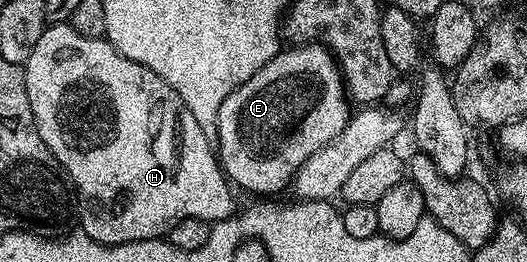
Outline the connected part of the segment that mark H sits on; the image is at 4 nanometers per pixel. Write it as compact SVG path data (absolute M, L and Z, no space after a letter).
M70 24L48 25L25 64L25 84L29 92L29 104L33 108L37 132L41 140L45 140L49 152L53 152L53 156L63 167L77 195L77 222L78 225L79 222L83 225L80 226L82 233L88 234L93 240L106 246L116 246L126 242L140 242L146 238L163 238L170 235L171 229L186 218L196 218L214 224L232 217L234 210L231 209L235 206L234 200L231 199L232 187L229 185L227 175L223 173L223 167L219 165L216 147L212 139L205 136L201 124L197 124L193 112L183 102L183 97L178 90L165 84L165 80L161 80L157 72L149 72L145 64L137 64L129 60L129 56L117 52L106 37L81 36Z

